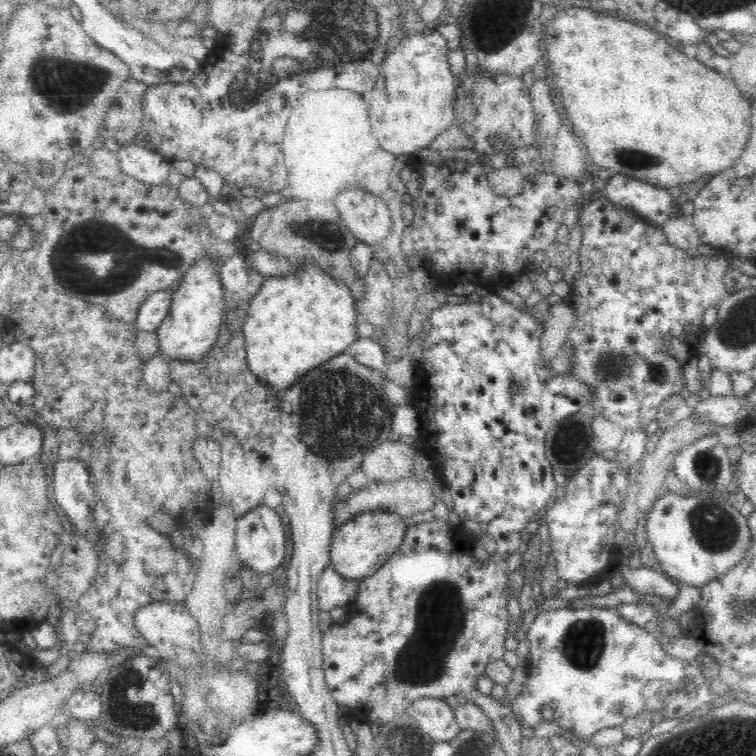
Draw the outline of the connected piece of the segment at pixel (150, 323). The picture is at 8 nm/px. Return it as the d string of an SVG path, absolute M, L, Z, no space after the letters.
M168 288L152 293L138 310L134 320L137 329L145 331L155 331L166 318L170 304L174 296L174 289Z

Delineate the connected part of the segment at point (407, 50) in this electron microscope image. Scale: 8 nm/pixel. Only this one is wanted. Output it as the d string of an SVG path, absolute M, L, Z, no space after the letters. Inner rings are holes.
M435 26L426 33L412 34L400 42L393 43L378 69L375 87L364 97L372 122L371 128L380 147L396 154L401 160L406 161L408 154L416 159L428 156L430 142L453 124L457 94L454 91L455 74L451 71L449 63L449 49L454 42L454 34L449 26Z

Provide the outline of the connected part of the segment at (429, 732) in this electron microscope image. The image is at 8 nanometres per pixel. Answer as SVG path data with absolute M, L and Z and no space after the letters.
M424 697L409 704L406 712L417 722L424 737L433 741L454 738L461 732L454 718L453 701Z

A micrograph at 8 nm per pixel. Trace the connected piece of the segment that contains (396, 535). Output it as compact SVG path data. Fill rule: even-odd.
M369 511L354 516L333 532L330 545L331 567L346 579L372 576L398 551L403 543L409 522L398 514L385 511Z

